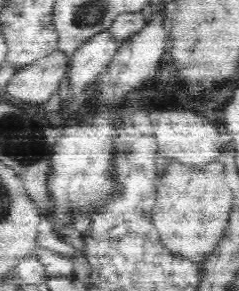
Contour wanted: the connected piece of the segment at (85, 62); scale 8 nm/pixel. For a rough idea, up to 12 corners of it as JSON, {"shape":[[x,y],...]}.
{"shape":[[110,28],[100,29],[70,61],[70,84],[92,86],[119,46]]}

